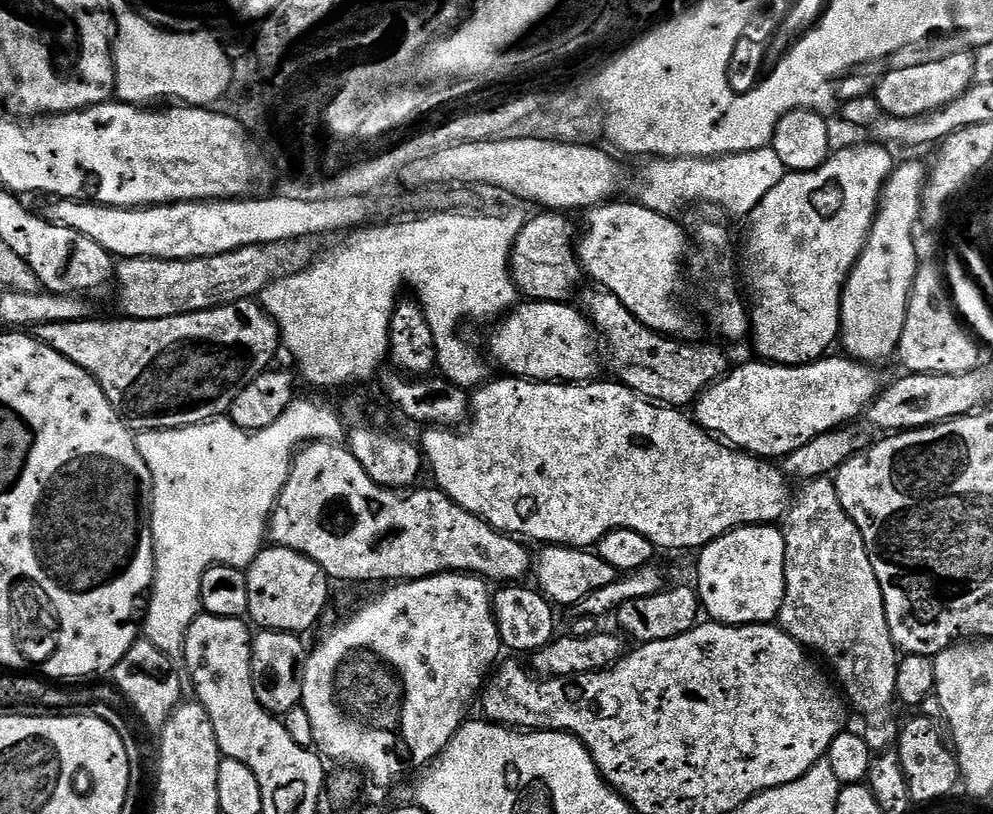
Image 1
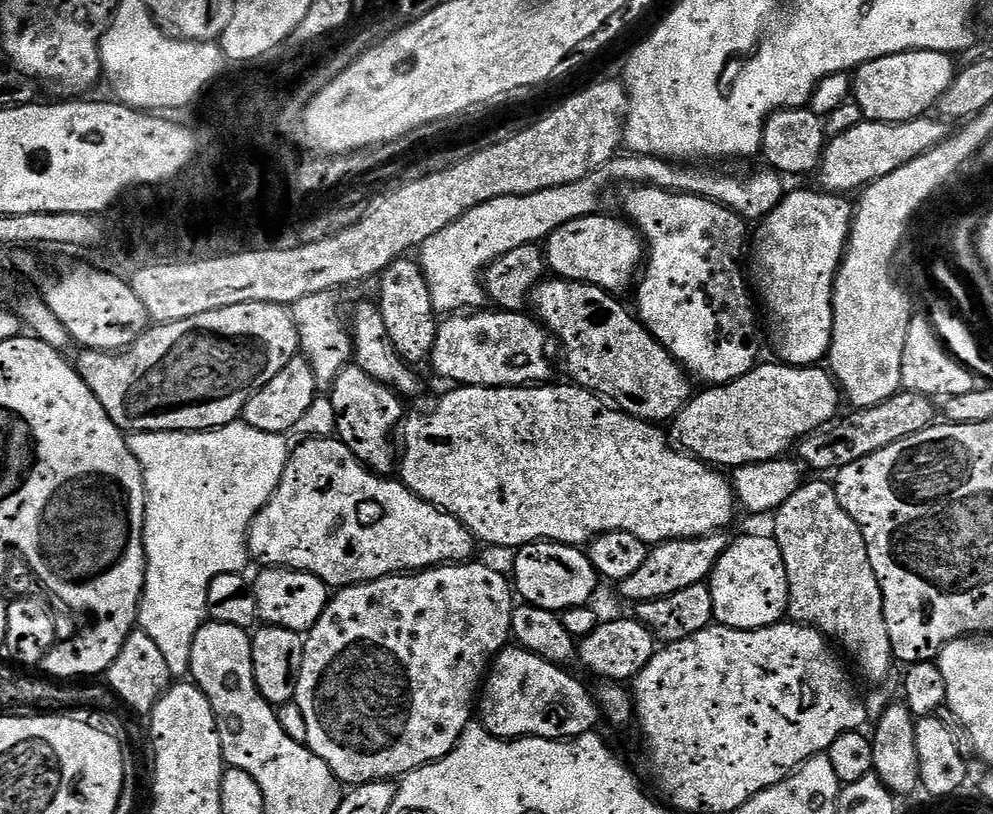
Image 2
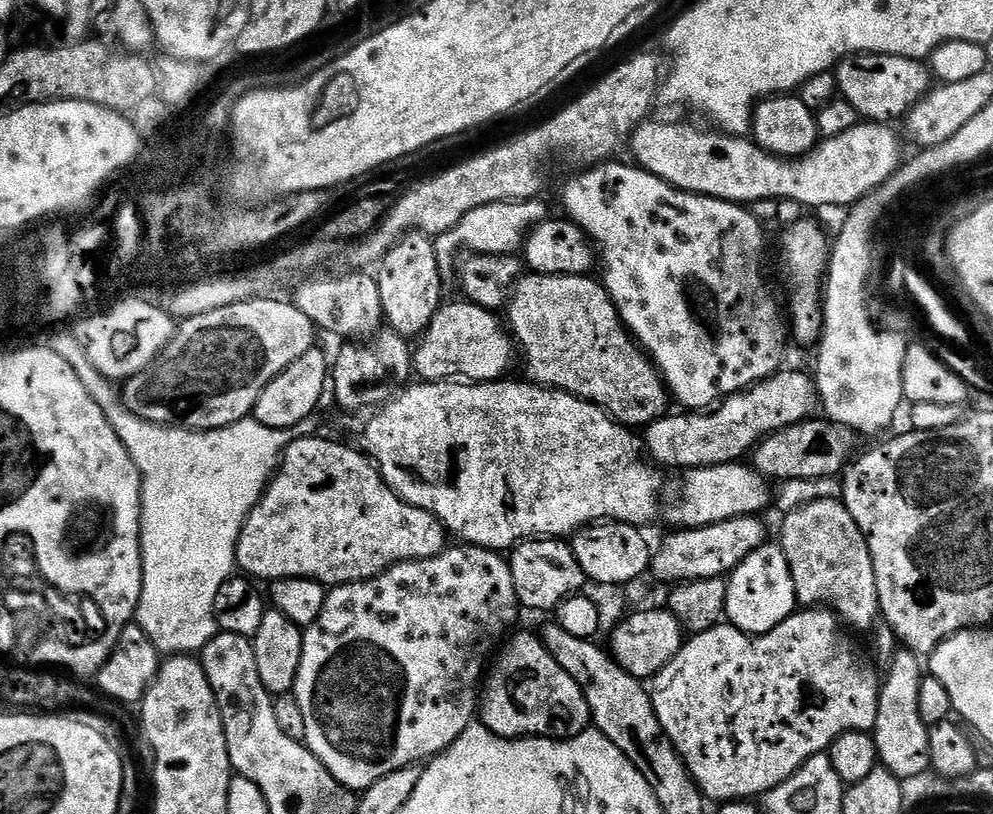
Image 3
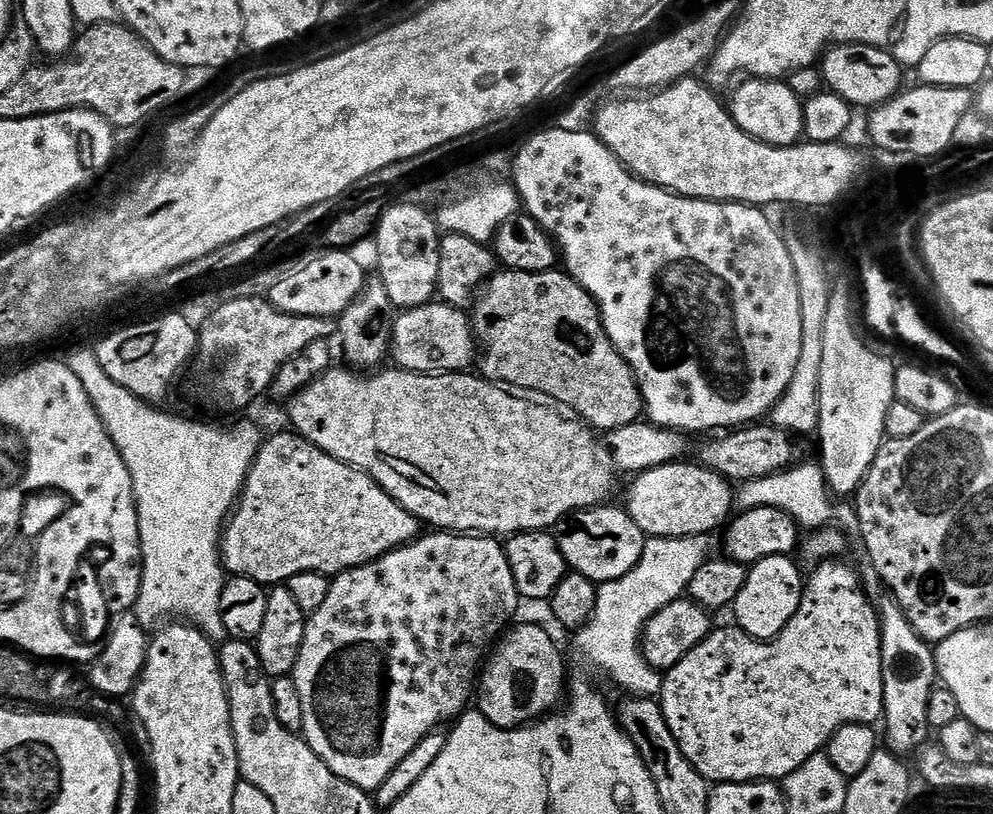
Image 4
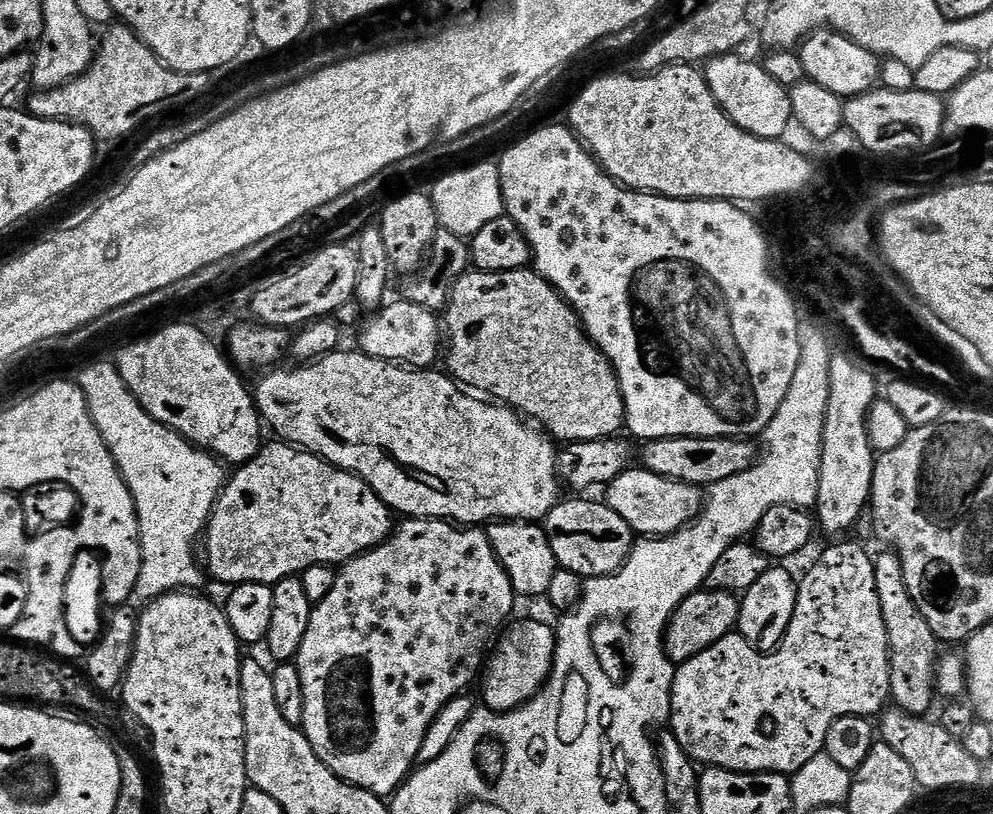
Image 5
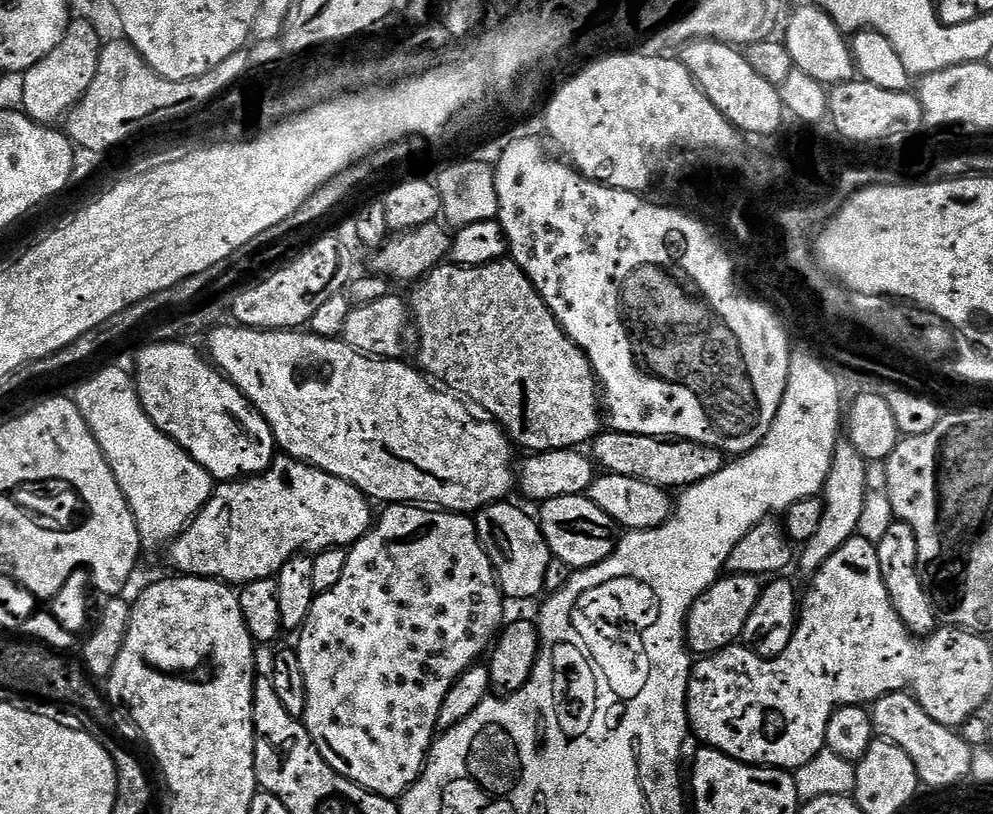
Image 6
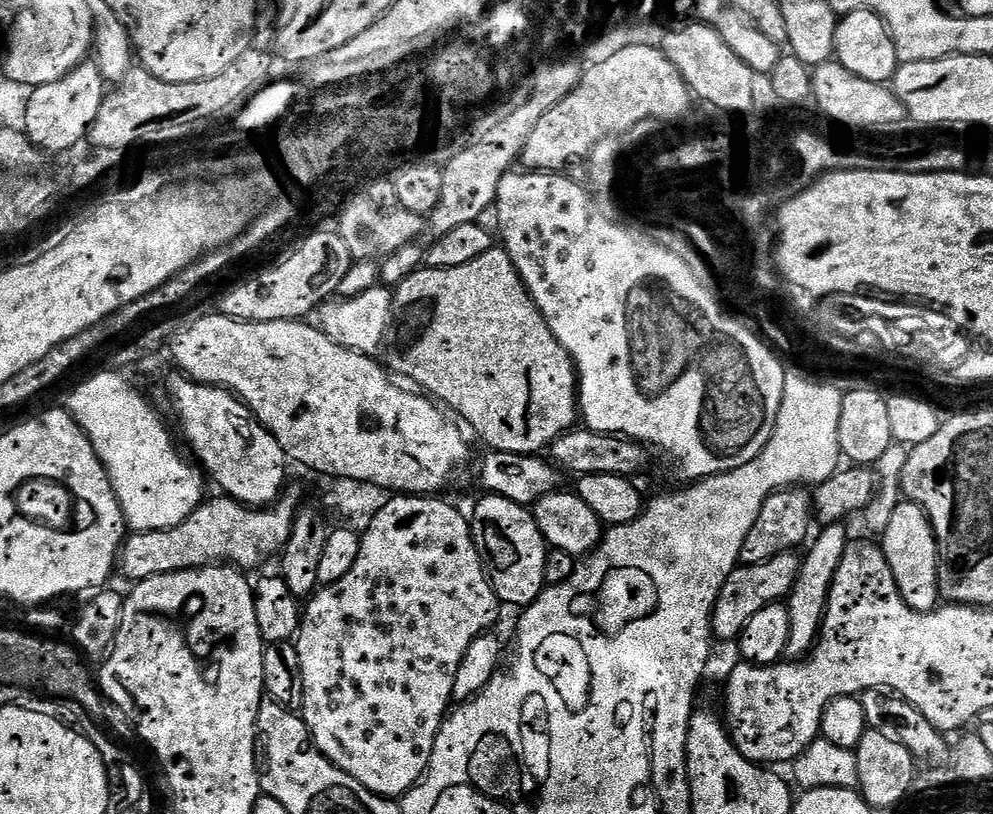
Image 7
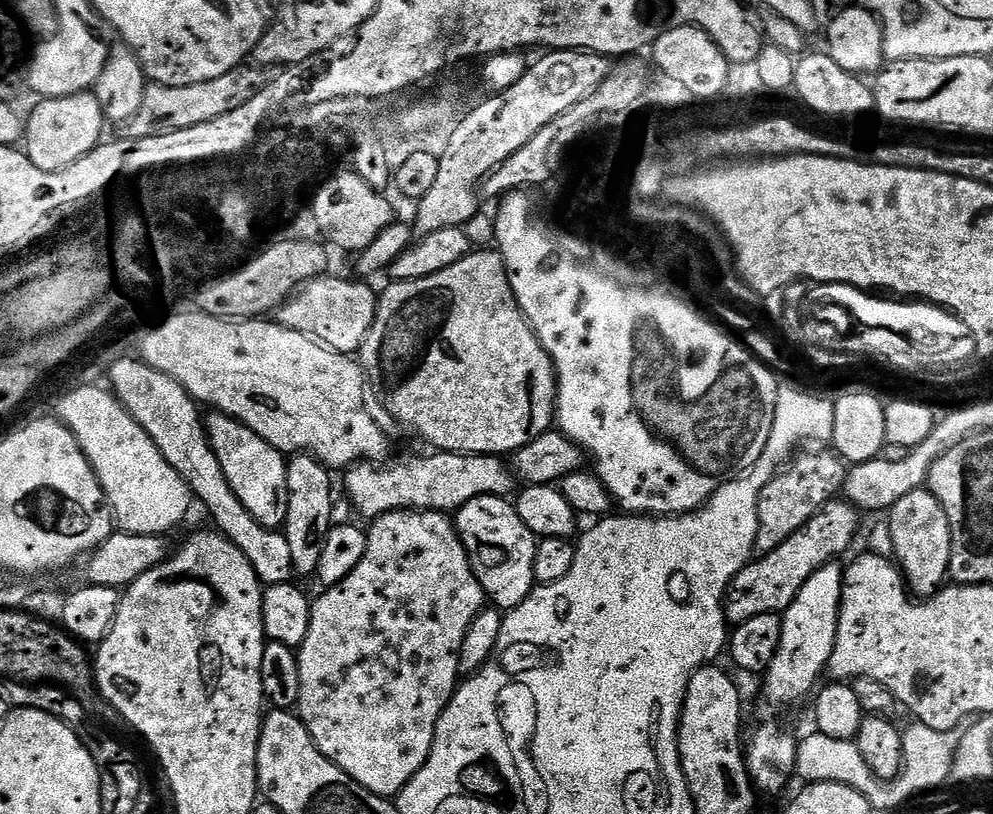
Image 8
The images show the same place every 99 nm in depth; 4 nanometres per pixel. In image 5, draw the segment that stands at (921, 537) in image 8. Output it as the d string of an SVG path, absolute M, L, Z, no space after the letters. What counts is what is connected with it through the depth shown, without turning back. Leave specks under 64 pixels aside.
M891 550L874 560L874 586L878 590L878 602L882 606L882 618L888 631L888 657L890 658L890 697L895 707L911 716L924 716L932 708L932 699L937 699L936 669L938 641L934 630L930 630L930 622L922 618L918 606L914 606L914 598L910 598L910 590L906 590L906 582L902 578L902 562L899 555Z

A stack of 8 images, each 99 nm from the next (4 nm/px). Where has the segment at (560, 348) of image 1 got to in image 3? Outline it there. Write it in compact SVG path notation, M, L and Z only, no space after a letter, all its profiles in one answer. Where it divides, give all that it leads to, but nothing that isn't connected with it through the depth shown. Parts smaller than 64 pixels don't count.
M459 302L460 304L445 303L434 314L430 326L419 337L414 348L414 372L424 382L448 382L453 378L459 378L464 382L495 382L509 375L508 367L512 364L512 348L514 352L514 340L509 329L503 323L500 324L497 313L487 312L482 306Z

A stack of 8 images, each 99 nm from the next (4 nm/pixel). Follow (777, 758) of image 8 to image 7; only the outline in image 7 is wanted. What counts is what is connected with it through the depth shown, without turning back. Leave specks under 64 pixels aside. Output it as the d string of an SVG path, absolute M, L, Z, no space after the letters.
M843 523L821 527L820 537L816 541L815 539L811 541L812 549L800 560L800 568L796 571L792 594L786 601L790 614L790 638L786 649L789 657L807 657L820 633L820 623L824 620L824 606L828 601L828 590L838 570L838 562L842 562L842 554L850 543L849 537L844 537L844 527Z

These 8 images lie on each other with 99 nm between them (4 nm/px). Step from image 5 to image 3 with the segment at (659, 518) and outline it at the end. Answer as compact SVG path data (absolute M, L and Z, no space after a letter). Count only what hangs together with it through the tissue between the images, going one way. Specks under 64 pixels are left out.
M744 462L689 468L681 476L684 477L673 488L671 485L662 496L662 520L664 516L665 522L672 524L668 526L676 530L701 528L739 516L755 516L763 513L763 508L774 500L773 485Z

